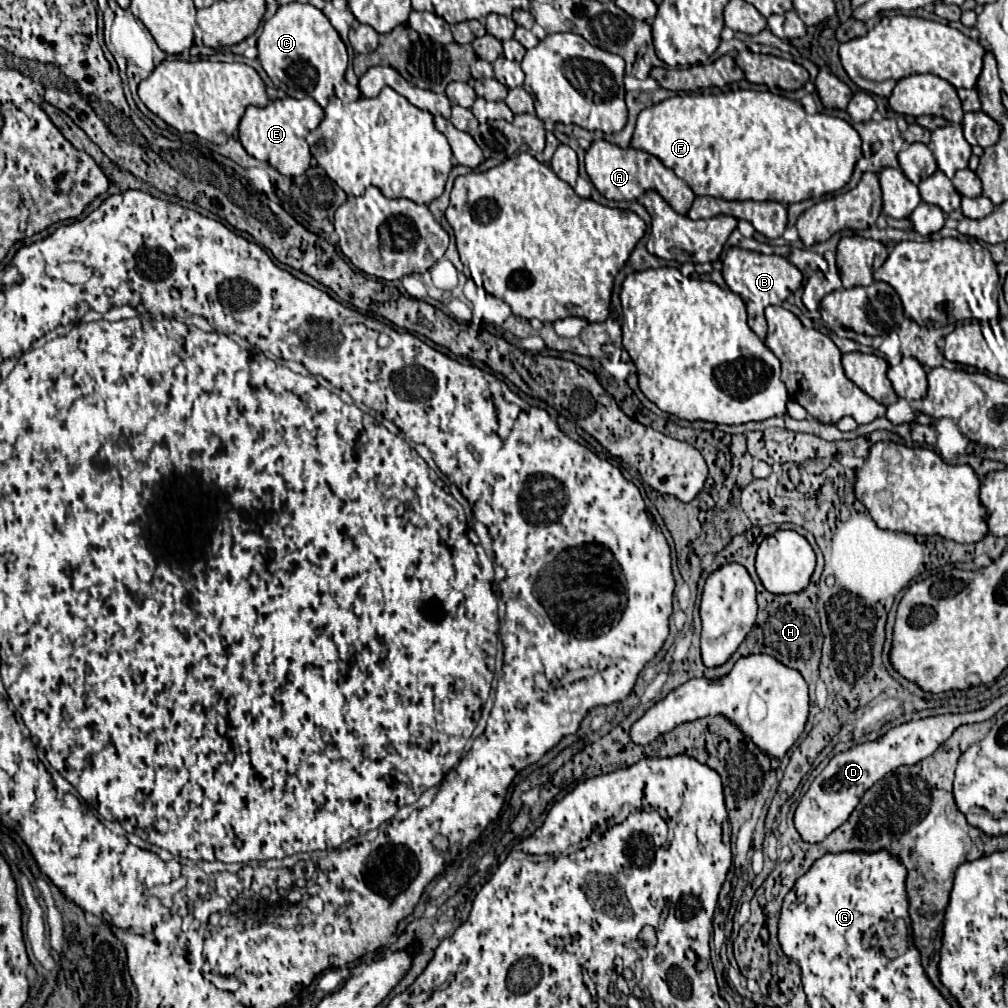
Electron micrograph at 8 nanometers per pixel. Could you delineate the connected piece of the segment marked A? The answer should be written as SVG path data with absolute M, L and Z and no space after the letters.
M606 140L594 142L586 152L586 172L596 190L608 200L638 200L646 190L656 190L678 214L686 214L694 202L694 192L680 180L674 170L666 168L656 156L644 150L622 150Z

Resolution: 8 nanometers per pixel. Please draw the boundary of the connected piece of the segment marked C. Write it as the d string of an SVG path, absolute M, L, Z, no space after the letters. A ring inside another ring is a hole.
M290 2L264 24L258 38L258 60L276 88L292 98L312 96L322 108L334 94L334 84L344 80L348 67L348 52L328 18L312 4Z

